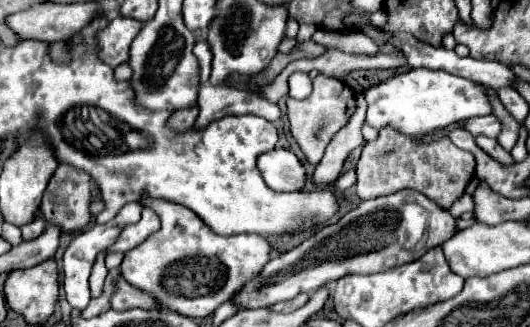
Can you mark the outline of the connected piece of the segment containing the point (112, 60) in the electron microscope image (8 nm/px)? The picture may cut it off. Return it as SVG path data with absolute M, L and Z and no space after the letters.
M115 18L103 32L99 32L99 58L111 68L129 58L129 46L141 30L141 22L133 18Z

